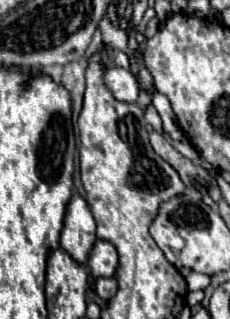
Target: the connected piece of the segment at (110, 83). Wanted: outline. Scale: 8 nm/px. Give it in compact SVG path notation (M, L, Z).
M109 66L103 74L103 80L105 80L105 86L111 90L111 94L117 100L121 100L121 102L135 102L137 100L139 82L129 70Z

